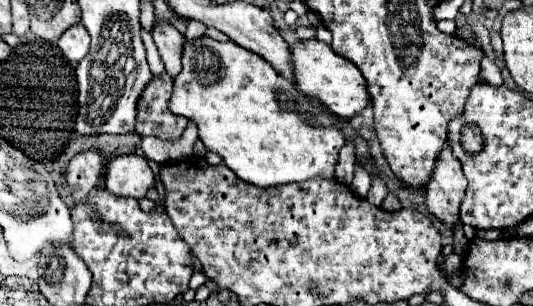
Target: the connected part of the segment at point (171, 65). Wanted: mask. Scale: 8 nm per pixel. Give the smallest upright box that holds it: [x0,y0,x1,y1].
[152,21,186,79]

